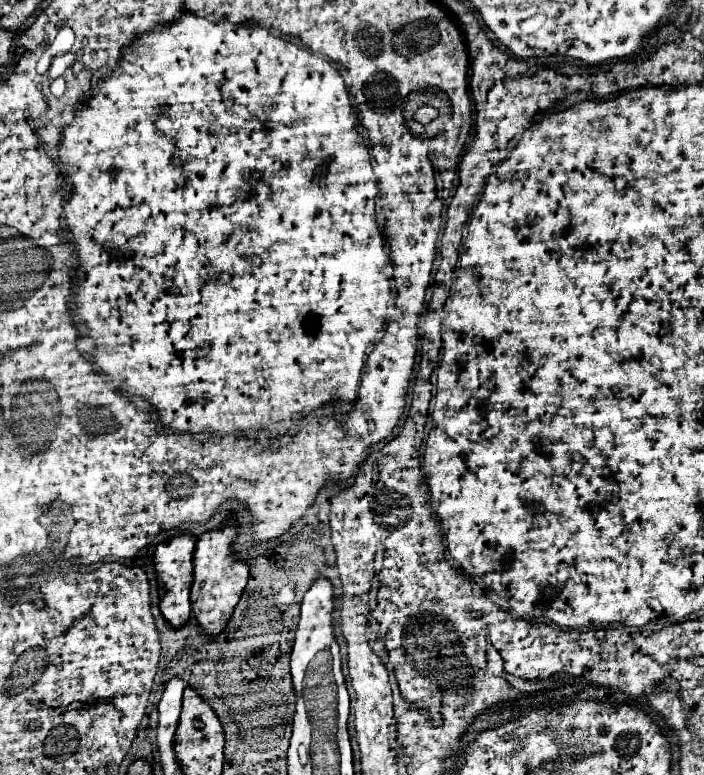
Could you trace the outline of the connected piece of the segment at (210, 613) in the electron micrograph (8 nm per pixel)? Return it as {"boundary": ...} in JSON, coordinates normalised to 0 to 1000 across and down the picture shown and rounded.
{"boundary":[[[331,670],[314,685],[288,688],[277,701],[274,714],[274,755],[271,755],[271,786],[288,817],[297,825],[305,825],[320,814],[334,781],[342,773],[342,765],[354,747],[354,732],[345,724],[334,724],[328,716],[328,703],[337,695],[337,677]]]}

